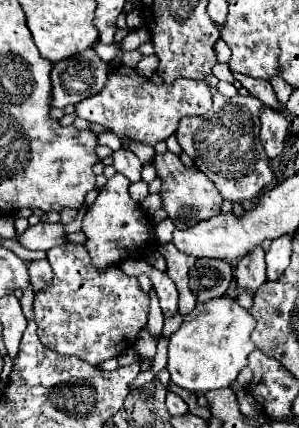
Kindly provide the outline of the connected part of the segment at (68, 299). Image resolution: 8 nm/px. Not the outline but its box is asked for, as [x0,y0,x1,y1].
[34,245,150,365]

